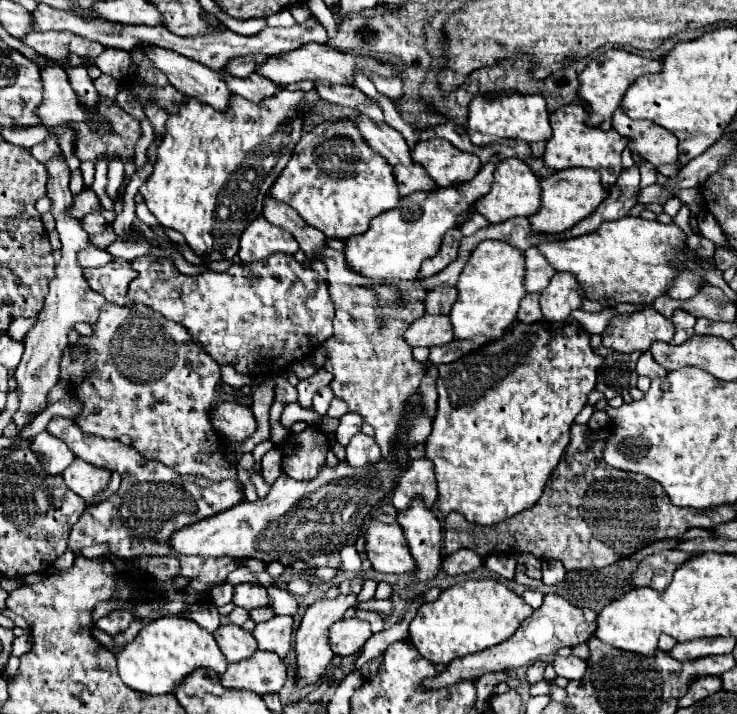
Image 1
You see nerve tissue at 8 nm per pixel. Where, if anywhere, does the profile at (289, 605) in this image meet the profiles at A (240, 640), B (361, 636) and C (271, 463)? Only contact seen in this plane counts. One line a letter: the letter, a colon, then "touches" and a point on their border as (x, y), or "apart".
A: apart
B: apart
C: apart

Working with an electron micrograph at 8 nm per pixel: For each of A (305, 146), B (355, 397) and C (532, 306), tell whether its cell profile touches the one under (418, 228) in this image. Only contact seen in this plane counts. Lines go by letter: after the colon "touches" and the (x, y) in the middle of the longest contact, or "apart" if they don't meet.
A: touches (371, 220)
B: touches (372, 278)
C: apart

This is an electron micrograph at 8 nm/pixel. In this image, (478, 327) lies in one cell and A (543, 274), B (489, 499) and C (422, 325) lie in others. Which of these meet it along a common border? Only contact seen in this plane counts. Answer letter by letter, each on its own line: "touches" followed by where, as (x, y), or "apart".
A: touches (524, 272)
B: touches (498, 338)
C: touches (451, 327)

